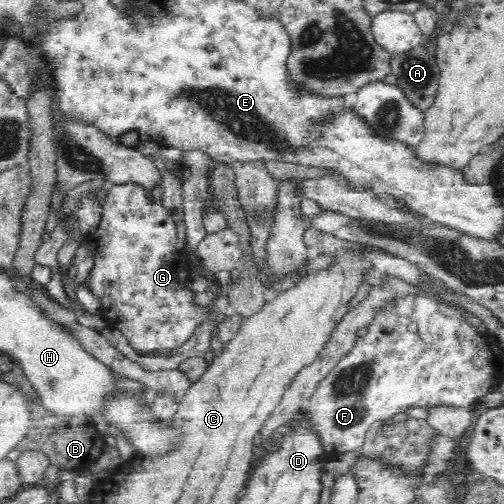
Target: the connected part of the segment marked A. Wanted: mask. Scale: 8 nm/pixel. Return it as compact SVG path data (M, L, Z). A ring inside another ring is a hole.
M424 45L404 51L404 54L391 55L392 73L397 76L396 84L404 91L404 94L417 108L423 112L432 106L433 98L439 85L440 69L436 57L430 55Z

